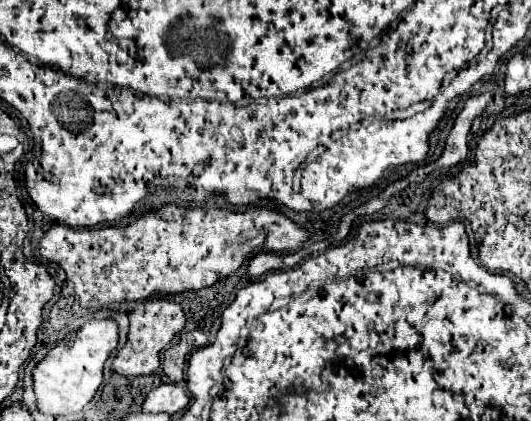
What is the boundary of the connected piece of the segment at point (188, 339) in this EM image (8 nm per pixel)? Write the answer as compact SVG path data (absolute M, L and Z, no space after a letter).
M190 331L190 333L184 333L180 337L180 341L176 345L172 345L166 353L164 353L164 363L162 363L162 369L164 373L168 375L168 379L172 383L180 383L182 377L184 377L184 361L186 357L194 351L196 345L206 345L208 339L202 331Z

